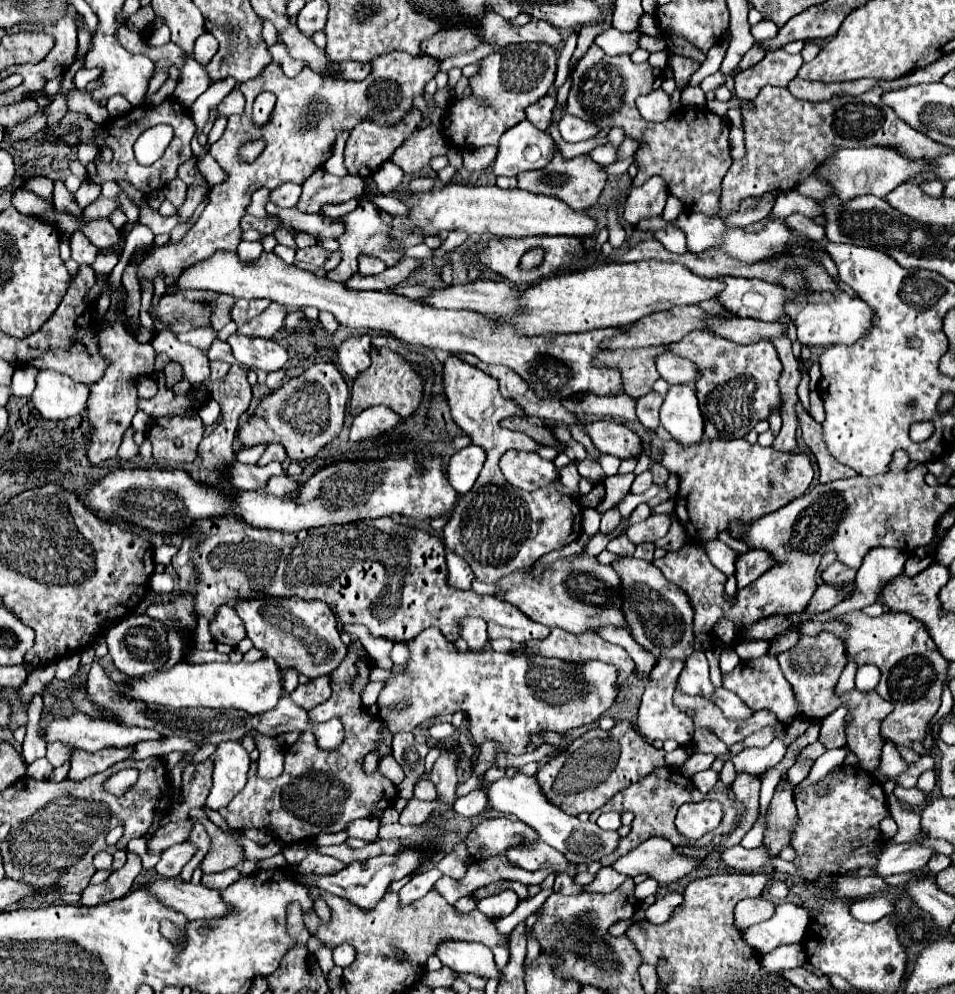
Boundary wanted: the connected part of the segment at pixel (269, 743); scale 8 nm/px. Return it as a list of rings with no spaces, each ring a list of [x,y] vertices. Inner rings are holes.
[[[248,731],[246,735],[254,737],[256,749],[260,751],[258,757],[258,776],[262,778],[275,778],[282,773],[282,763],[284,763],[284,753],[282,747],[276,743],[274,737],[266,737],[258,731]]]

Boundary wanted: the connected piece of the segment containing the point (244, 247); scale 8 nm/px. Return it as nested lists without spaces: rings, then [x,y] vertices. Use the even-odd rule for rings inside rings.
[[[242,241],[242,243],[238,245],[238,257],[240,257],[242,261],[254,261],[254,259],[260,257],[260,253],[262,253],[262,245],[260,245],[260,243]]]

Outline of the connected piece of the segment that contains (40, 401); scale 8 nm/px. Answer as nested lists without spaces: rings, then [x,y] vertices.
[[[50,369],[40,371],[36,377],[36,389],[32,403],[44,419],[68,419],[86,411],[90,387],[74,383],[62,373]]]

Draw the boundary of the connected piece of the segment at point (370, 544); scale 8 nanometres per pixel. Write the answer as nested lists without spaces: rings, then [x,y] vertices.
[[[236,517],[204,519],[192,523],[184,535],[184,543],[178,553],[172,557],[172,567],[180,579],[180,593],[190,587],[196,589],[196,613],[206,619],[214,617],[216,607],[230,603],[238,597],[250,599],[252,593],[262,591],[274,597],[302,597],[318,599],[332,607],[340,623],[360,623],[368,627],[374,637],[382,637],[394,643],[408,643],[418,633],[428,627],[438,627],[448,641],[458,641],[458,621],[462,617],[482,617],[492,627],[492,639],[512,639],[512,641],[530,641],[542,639],[550,629],[530,621],[518,607],[502,601],[494,595],[478,595],[474,591],[460,591],[446,585],[446,553],[444,543],[428,535],[426,531],[402,525],[390,517],[364,519],[348,523],[346,527],[326,527],[328,531],[300,531],[296,535],[286,535],[280,531],[260,531],[248,527]]]

